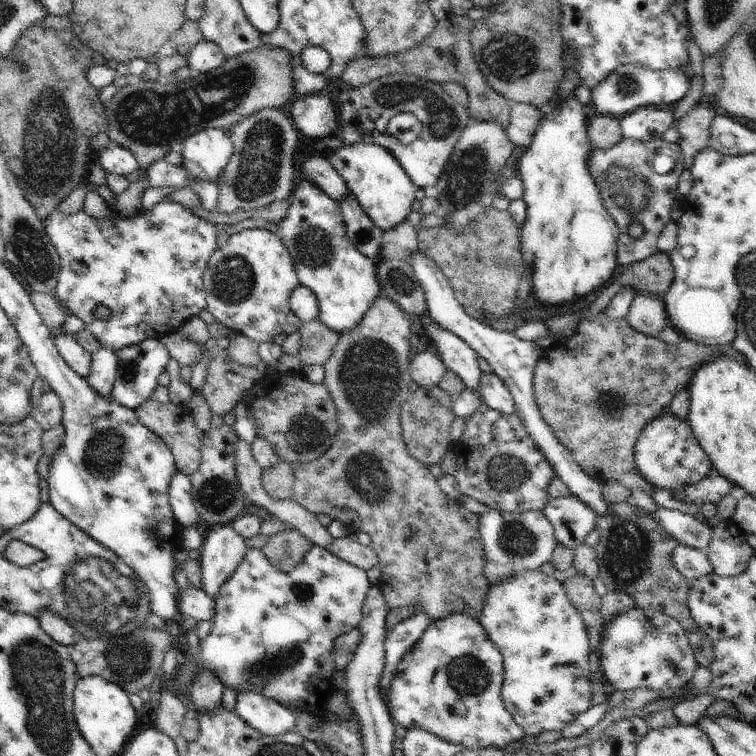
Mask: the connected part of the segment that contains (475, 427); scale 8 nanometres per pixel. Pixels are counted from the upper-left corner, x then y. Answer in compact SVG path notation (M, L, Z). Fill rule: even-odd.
M489 408L484 413L474 414L467 420L459 441L452 443L452 447L458 455L454 476L461 494L470 496L491 509L509 513L542 511L552 498L548 494L548 487L558 476L523 425L523 420L518 413L508 415Z

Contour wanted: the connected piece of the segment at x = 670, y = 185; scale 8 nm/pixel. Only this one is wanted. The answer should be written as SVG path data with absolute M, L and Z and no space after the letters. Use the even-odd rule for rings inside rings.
M623 136L618 144L606 150L592 146L587 165L591 177L598 184L606 210L619 228L617 263L627 268L658 252L657 240L671 221L672 204L682 199L678 193L678 178L685 166L680 145L670 144L662 138L641 141ZM632 222L642 224L644 231L640 238L628 233Z

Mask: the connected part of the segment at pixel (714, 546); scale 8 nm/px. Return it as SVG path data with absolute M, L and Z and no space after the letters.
M726 519L712 526L707 557L713 571L721 577L740 576L755 553L747 541L745 532L733 519Z

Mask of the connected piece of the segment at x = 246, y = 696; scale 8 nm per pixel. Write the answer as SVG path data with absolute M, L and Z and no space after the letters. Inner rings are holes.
M259 692L238 693L234 708L238 716L265 735L278 736L294 730L296 714Z

